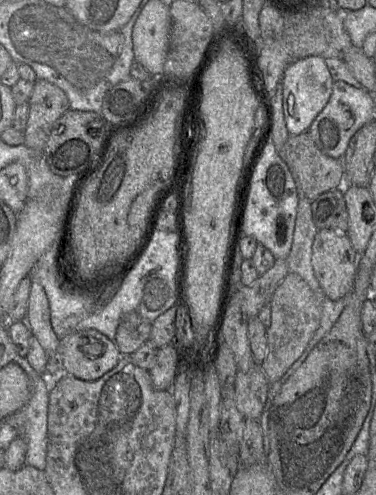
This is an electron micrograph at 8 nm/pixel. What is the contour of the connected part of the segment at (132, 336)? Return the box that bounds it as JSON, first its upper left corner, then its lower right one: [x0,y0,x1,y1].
[114,312,151,356]

